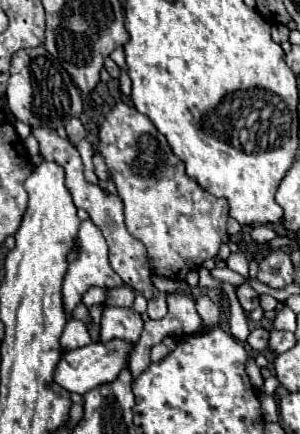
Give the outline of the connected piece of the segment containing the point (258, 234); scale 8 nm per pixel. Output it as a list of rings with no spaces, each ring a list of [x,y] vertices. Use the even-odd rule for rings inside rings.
[[[262,225],[255,226],[251,232],[251,240],[256,244],[262,244],[278,237],[277,233],[270,227]]]

